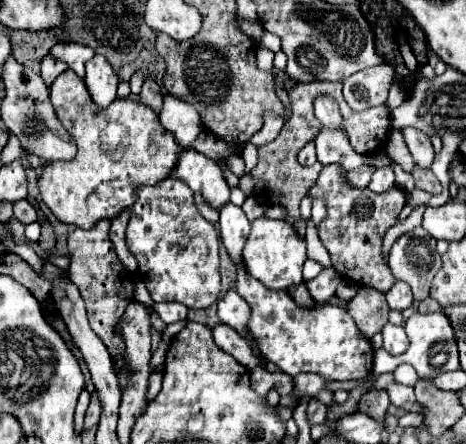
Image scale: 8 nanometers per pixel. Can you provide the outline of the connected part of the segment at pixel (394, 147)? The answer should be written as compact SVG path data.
M398 129L390 131L390 137L386 143L386 152L396 163L400 163L404 167L404 171L410 171L414 167L414 159L412 159L412 155L410 155L404 139L402 139L402 133Z

